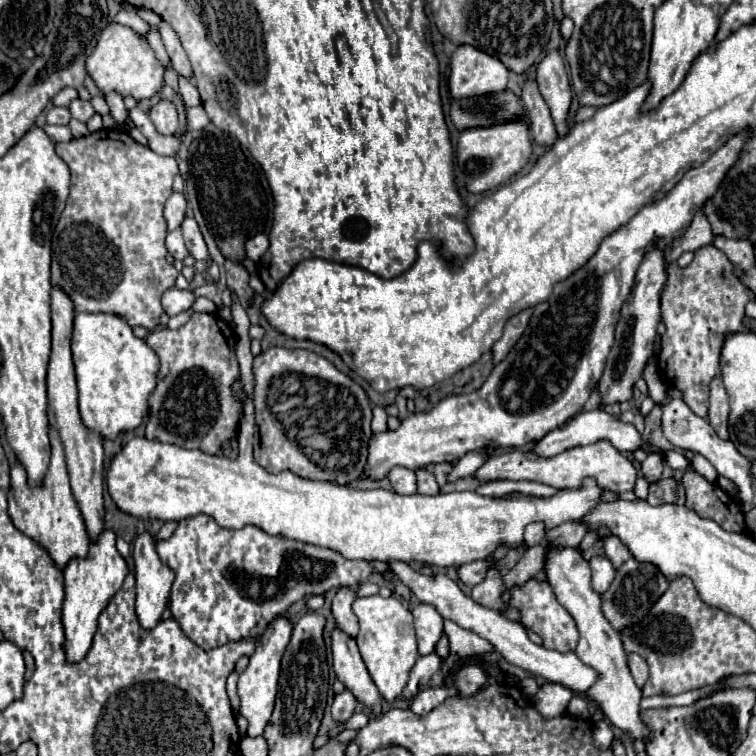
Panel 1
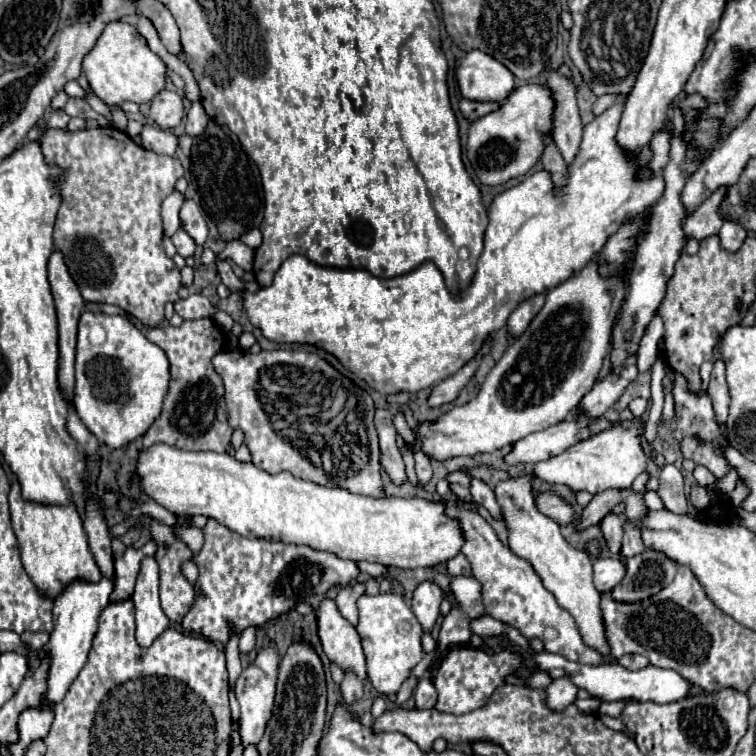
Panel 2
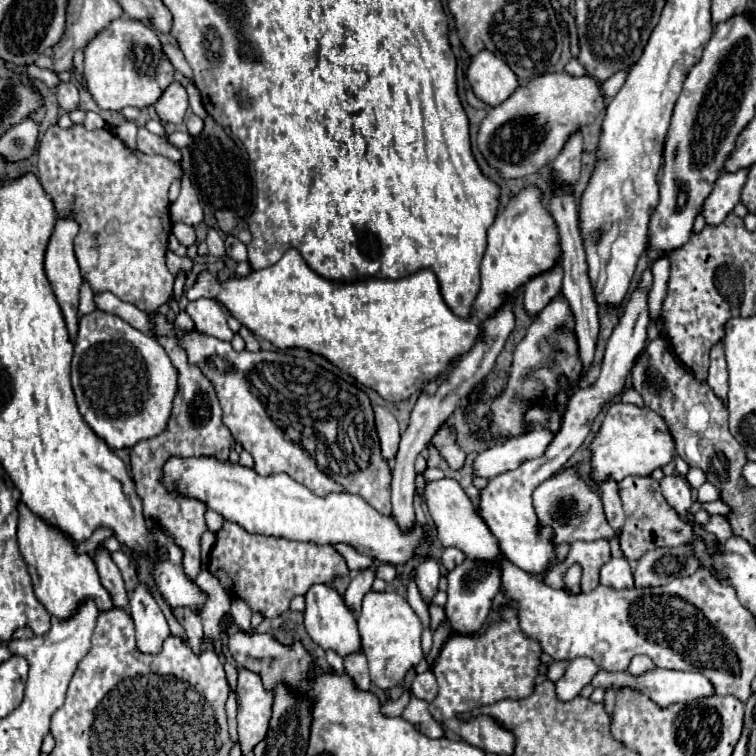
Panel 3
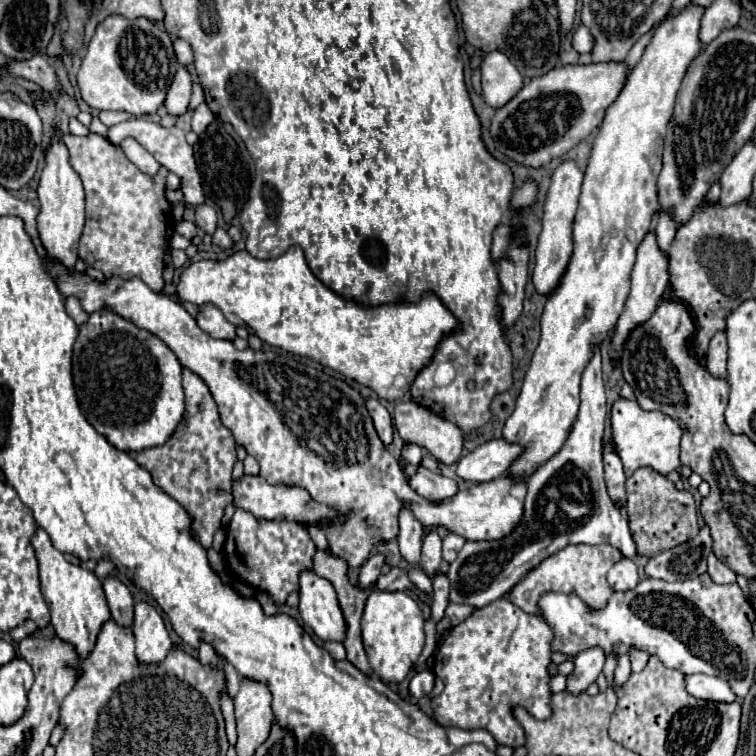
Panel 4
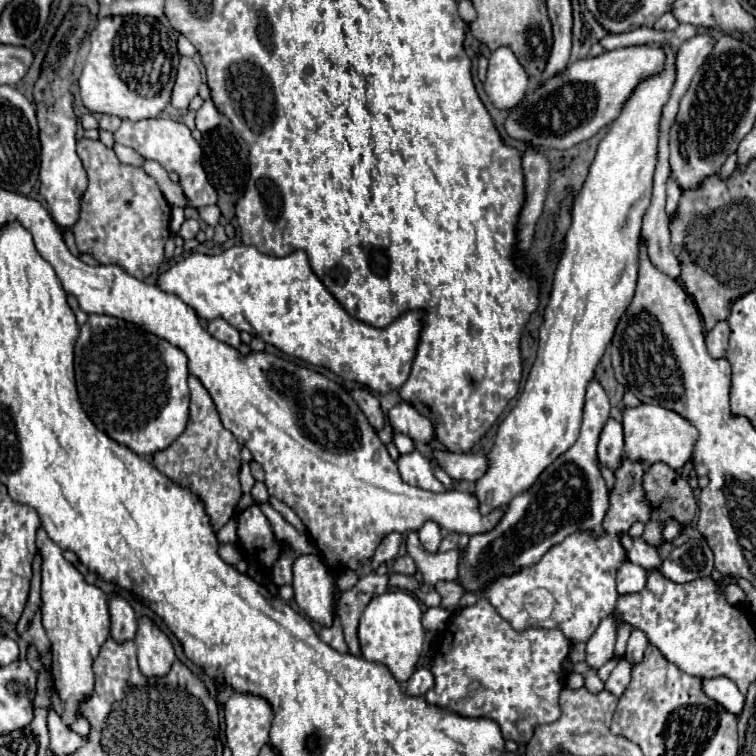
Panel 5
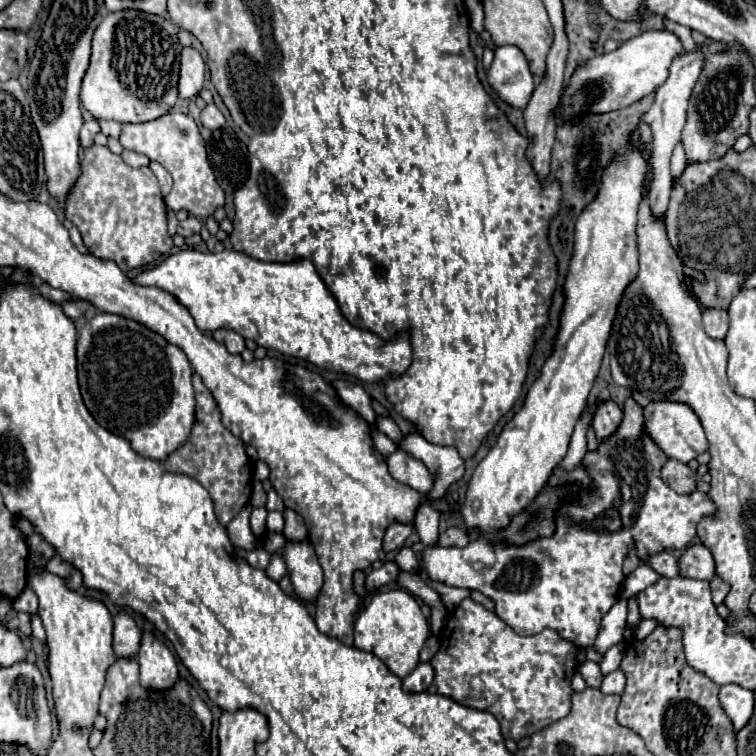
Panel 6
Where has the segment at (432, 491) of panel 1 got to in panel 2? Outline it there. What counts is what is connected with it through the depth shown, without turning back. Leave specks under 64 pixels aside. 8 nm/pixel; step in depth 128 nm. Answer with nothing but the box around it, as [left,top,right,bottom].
[414,452,432,486]

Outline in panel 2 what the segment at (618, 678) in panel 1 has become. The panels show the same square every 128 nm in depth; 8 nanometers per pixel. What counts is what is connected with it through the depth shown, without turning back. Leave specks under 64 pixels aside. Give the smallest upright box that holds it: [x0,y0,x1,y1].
[494,476,610,656]

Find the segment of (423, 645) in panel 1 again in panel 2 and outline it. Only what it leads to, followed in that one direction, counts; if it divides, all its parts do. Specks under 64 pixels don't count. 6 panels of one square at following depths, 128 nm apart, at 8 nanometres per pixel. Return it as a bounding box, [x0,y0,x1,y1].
[412,582,442,632]

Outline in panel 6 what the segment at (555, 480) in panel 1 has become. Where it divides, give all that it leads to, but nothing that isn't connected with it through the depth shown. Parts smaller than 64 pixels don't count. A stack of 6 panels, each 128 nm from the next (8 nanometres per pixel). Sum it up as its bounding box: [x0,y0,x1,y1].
[644,402,708,464]

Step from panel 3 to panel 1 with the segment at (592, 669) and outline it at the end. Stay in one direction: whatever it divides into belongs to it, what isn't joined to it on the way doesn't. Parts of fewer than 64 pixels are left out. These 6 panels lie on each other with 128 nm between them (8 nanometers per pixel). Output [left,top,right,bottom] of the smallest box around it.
[532,684,572,720]

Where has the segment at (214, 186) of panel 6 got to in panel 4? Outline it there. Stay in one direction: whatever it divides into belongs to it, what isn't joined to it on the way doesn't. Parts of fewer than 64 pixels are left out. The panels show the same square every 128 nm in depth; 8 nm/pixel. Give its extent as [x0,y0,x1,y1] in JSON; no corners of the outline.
[108,118,204,220]

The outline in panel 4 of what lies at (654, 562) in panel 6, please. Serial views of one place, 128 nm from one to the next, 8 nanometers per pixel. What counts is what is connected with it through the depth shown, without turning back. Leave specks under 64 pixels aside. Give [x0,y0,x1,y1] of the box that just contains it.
[446,346,636,608]

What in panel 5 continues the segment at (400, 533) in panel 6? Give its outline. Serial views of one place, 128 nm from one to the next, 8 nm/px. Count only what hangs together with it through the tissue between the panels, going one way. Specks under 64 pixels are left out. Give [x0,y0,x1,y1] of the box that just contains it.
[372,534,402,570]

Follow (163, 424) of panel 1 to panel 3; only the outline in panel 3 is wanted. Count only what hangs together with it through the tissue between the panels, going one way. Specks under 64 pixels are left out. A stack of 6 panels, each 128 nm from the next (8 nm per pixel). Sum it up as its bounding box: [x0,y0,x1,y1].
[94,292,232,654]

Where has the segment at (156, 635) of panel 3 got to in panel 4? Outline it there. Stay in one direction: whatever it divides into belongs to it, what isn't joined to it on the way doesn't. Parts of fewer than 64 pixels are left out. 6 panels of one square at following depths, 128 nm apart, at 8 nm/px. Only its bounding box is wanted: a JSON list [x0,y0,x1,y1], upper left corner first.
[134,602,172,664]

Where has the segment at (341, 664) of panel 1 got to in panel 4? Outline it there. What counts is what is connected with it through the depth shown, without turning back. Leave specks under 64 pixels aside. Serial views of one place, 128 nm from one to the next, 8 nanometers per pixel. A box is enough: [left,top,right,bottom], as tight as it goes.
[300,572,346,640]

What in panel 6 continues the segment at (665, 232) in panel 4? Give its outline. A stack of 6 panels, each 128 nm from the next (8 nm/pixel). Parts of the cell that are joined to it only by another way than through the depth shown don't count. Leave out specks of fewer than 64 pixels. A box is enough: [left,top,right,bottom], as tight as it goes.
[670,144,686,182]

